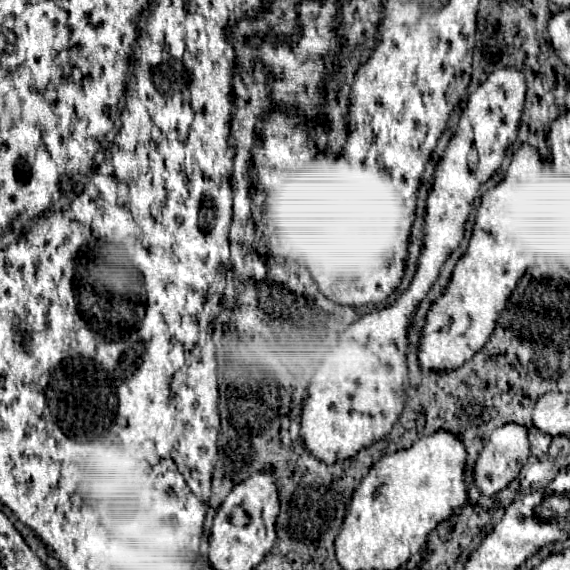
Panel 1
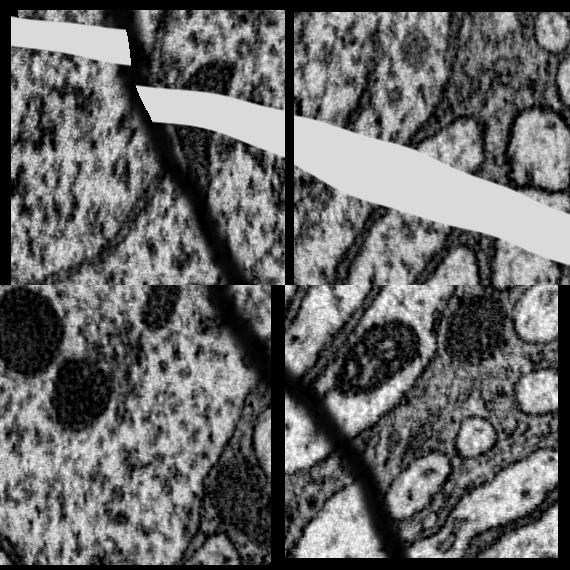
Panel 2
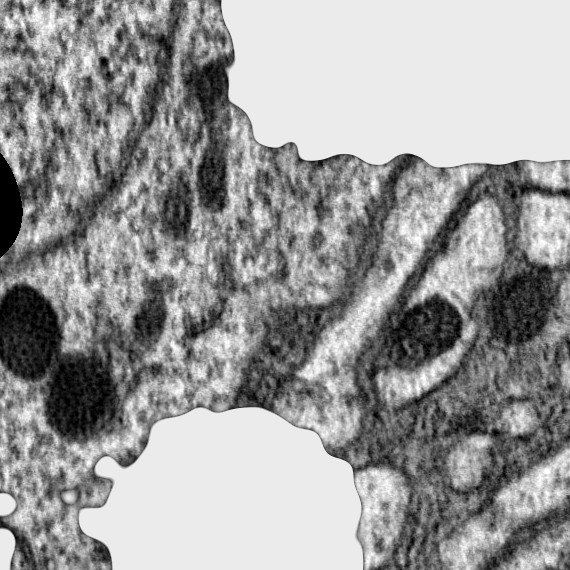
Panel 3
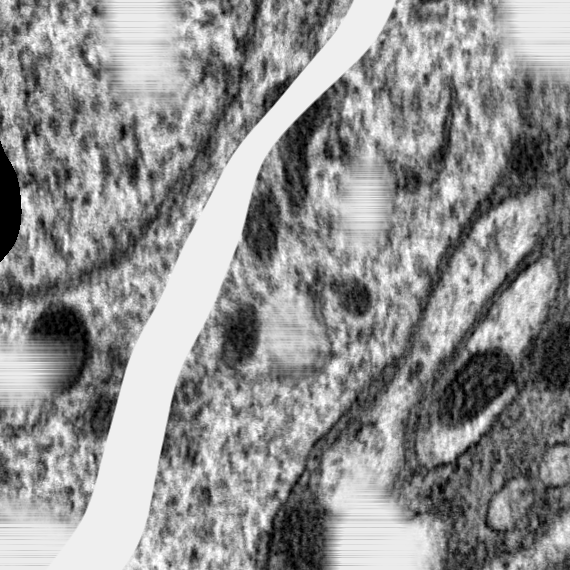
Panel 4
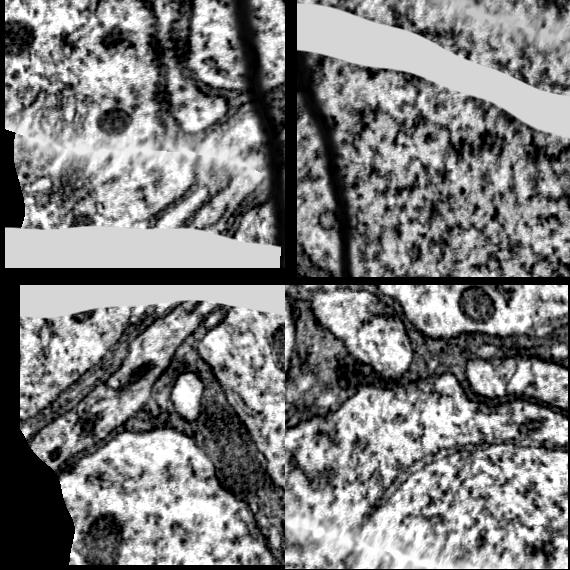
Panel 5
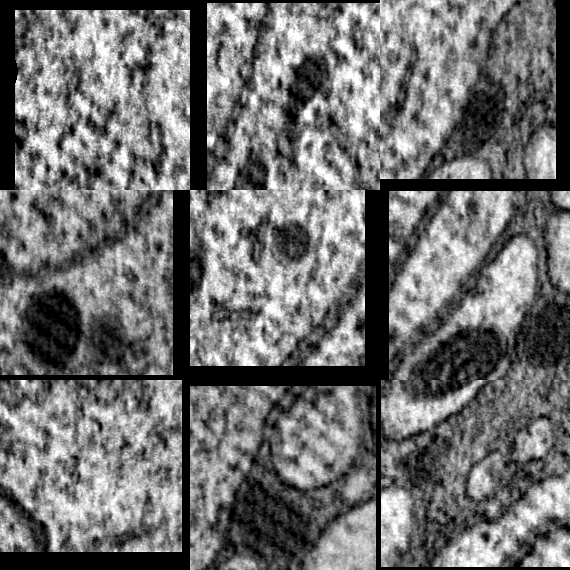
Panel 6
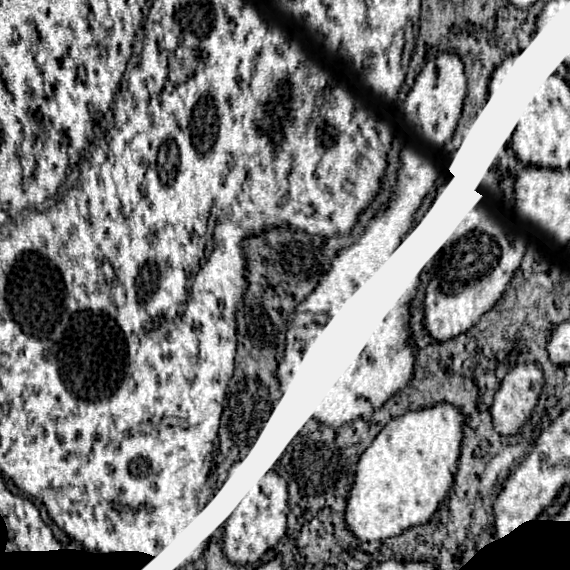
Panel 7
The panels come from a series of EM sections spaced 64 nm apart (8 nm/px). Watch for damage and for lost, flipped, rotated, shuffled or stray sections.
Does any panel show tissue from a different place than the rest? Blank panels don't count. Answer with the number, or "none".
5

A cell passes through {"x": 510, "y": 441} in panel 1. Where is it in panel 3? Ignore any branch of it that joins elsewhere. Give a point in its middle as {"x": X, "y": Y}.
{"x": 464, "y": 467}

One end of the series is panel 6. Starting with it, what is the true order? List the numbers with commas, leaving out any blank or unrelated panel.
6, 4, 2, 3, 7, 1

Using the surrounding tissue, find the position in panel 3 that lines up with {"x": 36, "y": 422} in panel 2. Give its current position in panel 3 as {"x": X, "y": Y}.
{"x": 36, "y": 425}

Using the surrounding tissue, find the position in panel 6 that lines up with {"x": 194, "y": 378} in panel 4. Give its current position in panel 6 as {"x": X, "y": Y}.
{"x": 142, "y": 336}

